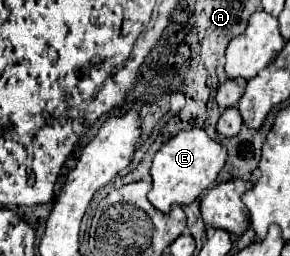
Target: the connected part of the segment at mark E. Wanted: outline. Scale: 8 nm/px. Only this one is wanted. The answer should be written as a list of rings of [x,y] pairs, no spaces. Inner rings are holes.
[[[190,128],[180,132],[176,138],[168,140],[154,156],[152,162],[152,190],[148,192],[148,200],[160,210],[170,212],[172,204],[192,204],[204,190],[208,190],[218,172],[226,164],[226,148],[218,142],[214,142],[206,130],[202,128]]]

